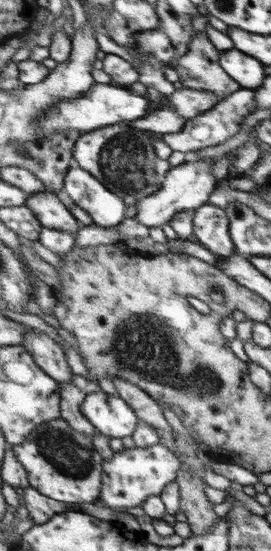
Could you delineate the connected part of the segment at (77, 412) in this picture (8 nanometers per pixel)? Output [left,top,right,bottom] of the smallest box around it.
[59,382,99,437]

